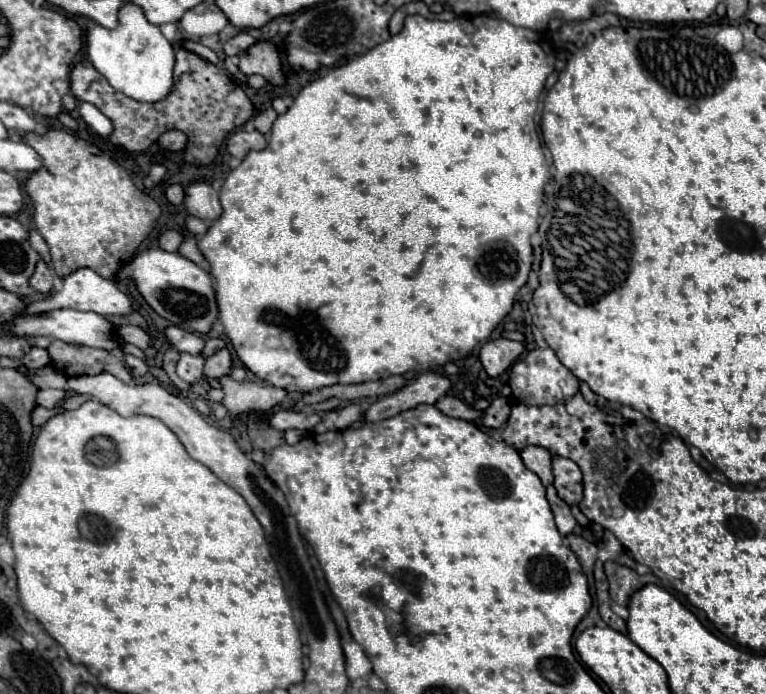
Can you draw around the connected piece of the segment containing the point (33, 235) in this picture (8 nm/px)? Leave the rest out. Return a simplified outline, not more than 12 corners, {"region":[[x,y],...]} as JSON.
{"region":[[32,229],[28,235],[30,245],[50,263],[50,251],[42,235]]}

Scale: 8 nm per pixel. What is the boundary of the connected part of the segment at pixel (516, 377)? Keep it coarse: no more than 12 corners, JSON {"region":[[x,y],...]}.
{"region":[[534,349],[510,369],[524,405],[554,405],[580,381],[550,349]]}

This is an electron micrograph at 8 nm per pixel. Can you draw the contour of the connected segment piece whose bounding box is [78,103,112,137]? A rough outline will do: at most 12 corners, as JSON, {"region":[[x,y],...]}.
{"region":[[80,103],[80,117],[100,135],[112,133],[112,121],[90,103]]}

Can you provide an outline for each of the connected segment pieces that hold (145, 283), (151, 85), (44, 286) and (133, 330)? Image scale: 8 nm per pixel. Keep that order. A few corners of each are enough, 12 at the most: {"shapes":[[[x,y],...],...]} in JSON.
{"shapes":[[[180,253],[122,267],[160,317],[206,335],[218,319],[210,275]],[[134,3],[92,25],[86,55],[116,91],[154,103],[174,49]],[[42,259],[30,277],[30,287],[40,293],[52,289],[52,275]],[[120,327],[120,339],[140,349],[152,345],[150,337],[140,327]]]}

